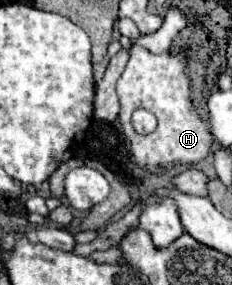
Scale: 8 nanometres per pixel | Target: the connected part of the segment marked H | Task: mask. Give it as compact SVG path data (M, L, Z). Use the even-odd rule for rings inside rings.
M134 44L130 50L130 60L118 80L118 98L120 98L118 118L122 122L126 138L130 140L132 146L130 150L134 158L138 160L140 166L148 168L150 172L166 172L166 168L174 164L196 164L212 152L210 126L192 108L190 80L184 68L186 68L184 54L172 56L164 52L156 56ZM136 108L144 108L158 118L158 128L152 134L140 136L132 130L130 116Z

